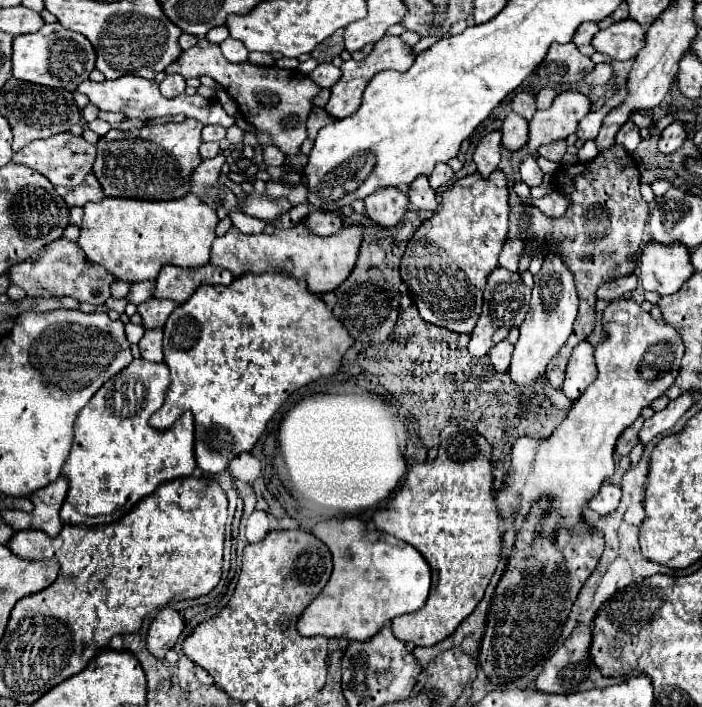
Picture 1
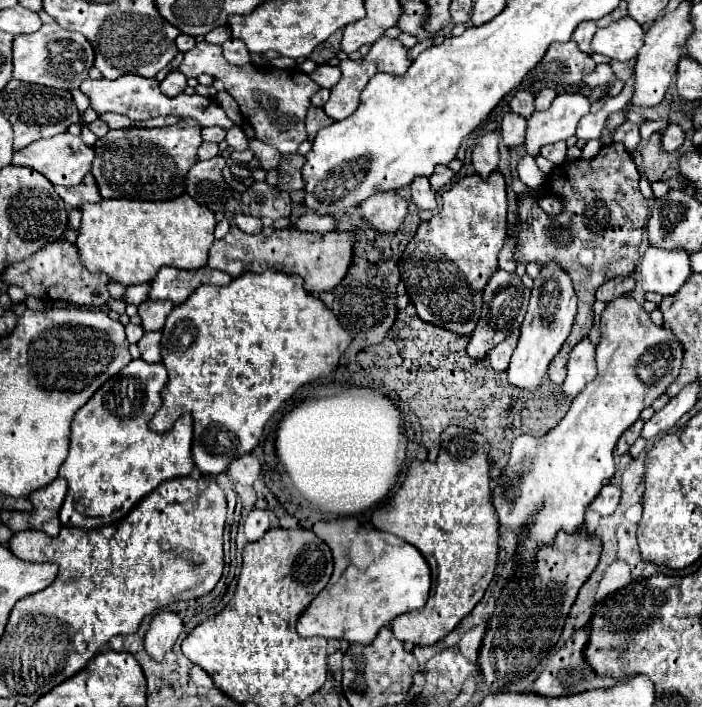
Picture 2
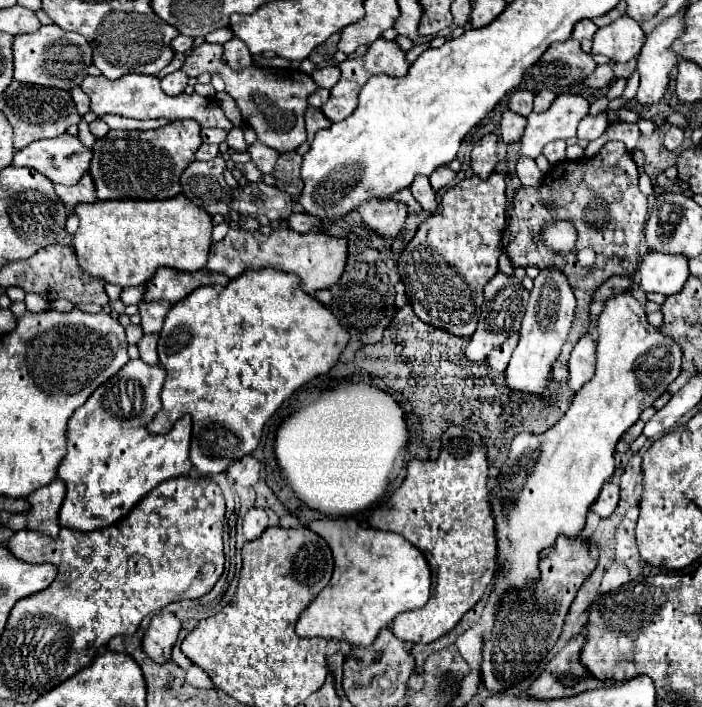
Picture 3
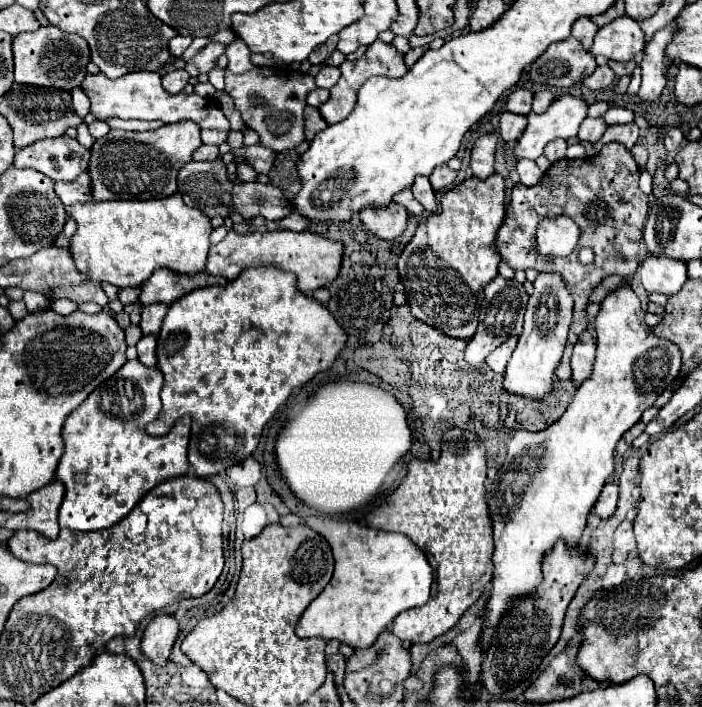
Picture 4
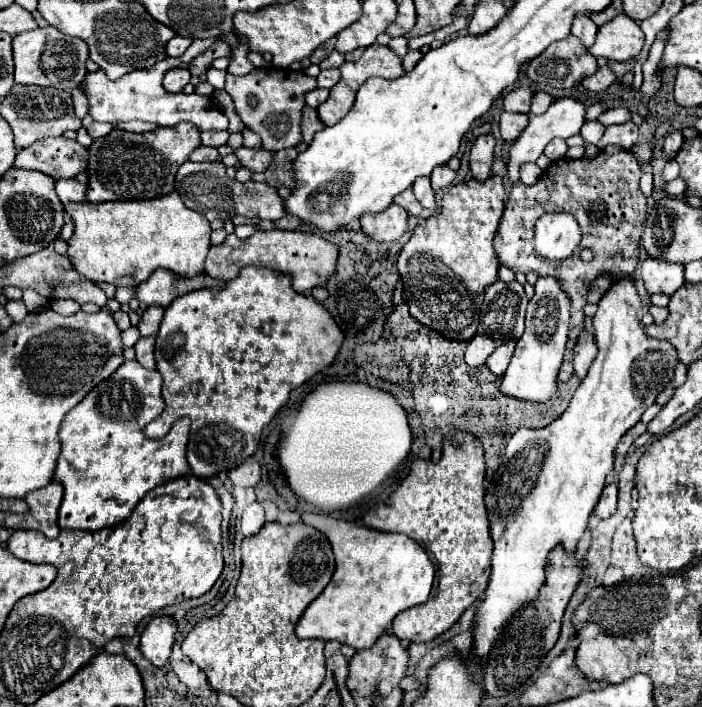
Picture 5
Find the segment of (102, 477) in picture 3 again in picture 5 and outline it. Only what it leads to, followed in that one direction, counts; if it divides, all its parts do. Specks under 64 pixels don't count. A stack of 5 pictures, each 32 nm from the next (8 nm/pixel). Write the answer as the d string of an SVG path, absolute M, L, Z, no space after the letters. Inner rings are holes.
M136 360L124 362L104 384L98 384L76 408L68 412L60 430L62 452L54 472L54 480L64 486L64 498L58 512L58 526L70 530L102 530L120 524L132 514L132 508L144 498L152 488L188 474L190 466L186 460L191 421L184 417L172 426L164 438L146 438L144 426L152 422L164 408L160 396L162 376L158 370L146 370Z

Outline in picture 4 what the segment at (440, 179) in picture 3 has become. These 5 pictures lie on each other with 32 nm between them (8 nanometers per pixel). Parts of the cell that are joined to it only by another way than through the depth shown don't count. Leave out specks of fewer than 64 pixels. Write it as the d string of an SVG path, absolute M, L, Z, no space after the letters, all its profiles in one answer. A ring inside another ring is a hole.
M446 164L444 166L438 166L432 174L430 174L430 184L432 188L438 192L438 190L444 190L446 186L450 186L452 182L456 180L456 172L450 170Z

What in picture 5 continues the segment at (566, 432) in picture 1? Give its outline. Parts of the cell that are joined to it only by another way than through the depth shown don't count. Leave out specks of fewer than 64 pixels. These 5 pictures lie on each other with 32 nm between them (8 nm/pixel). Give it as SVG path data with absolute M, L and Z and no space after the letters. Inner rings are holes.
M618 278L604 298L598 302L598 312L594 316L594 332L598 342L598 356L592 362L588 376L580 382L574 398L560 418L540 430L520 428L510 438L506 446L504 464L498 468L492 486L486 494L488 520L492 528L494 540L494 556L492 556L492 574L484 594L484 602L476 612L476 634L472 652L478 656L480 664L486 660L496 636L500 636L500 628L504 628L504 620L516 612L516 608L524 608L536 600L540 586L544 584L544 564L548 552L560 542L568 554L576 550L578 540L582 538L588 518L598 504L598 496L606 484L606 476L614 468L614 448L620 438L642 418L642 412L656 402L656 396L670 386L674 370L678 366L678 352L666 340L656 340L646 334L642 324L642 304L636 292L636 286L630 278Z

